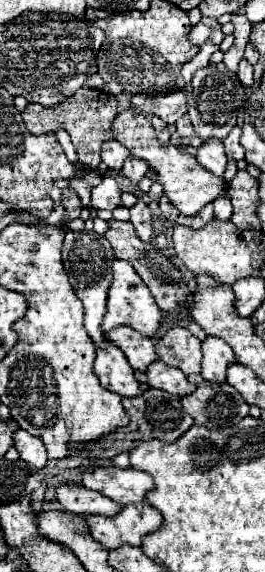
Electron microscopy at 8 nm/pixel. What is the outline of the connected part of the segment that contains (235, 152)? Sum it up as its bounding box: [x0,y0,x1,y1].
[223,126,245,160]

